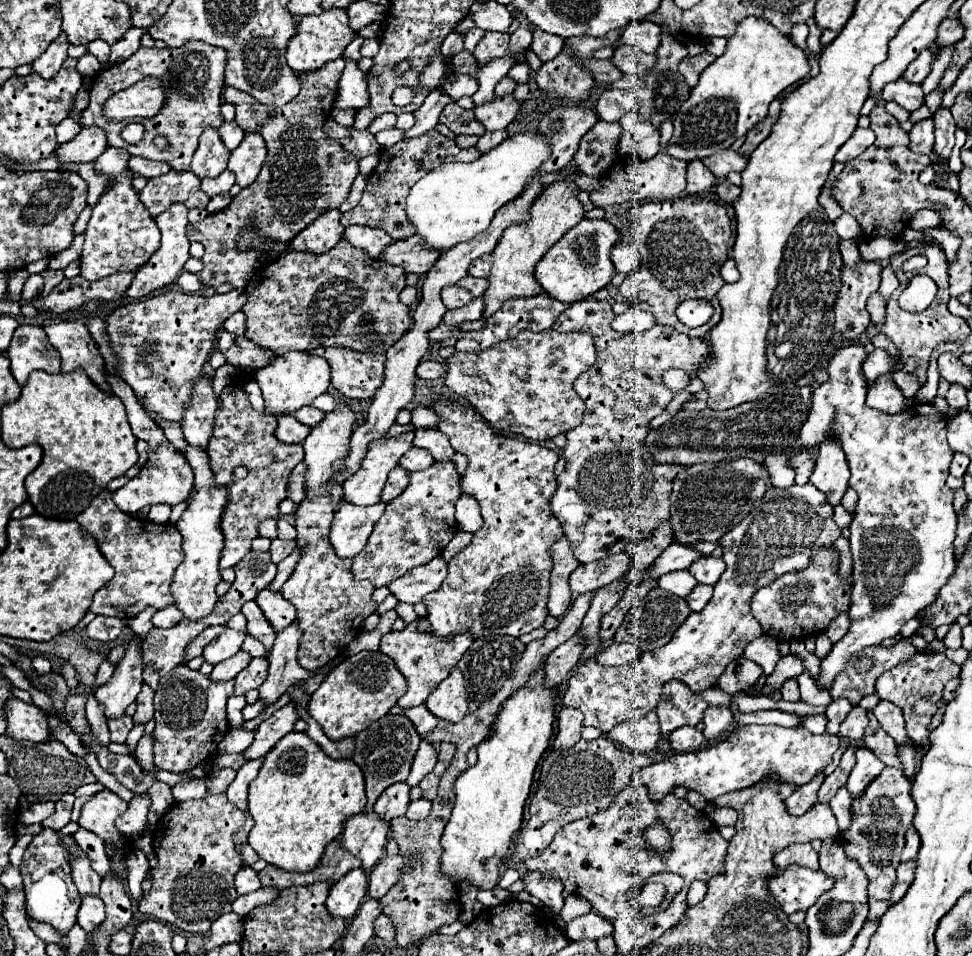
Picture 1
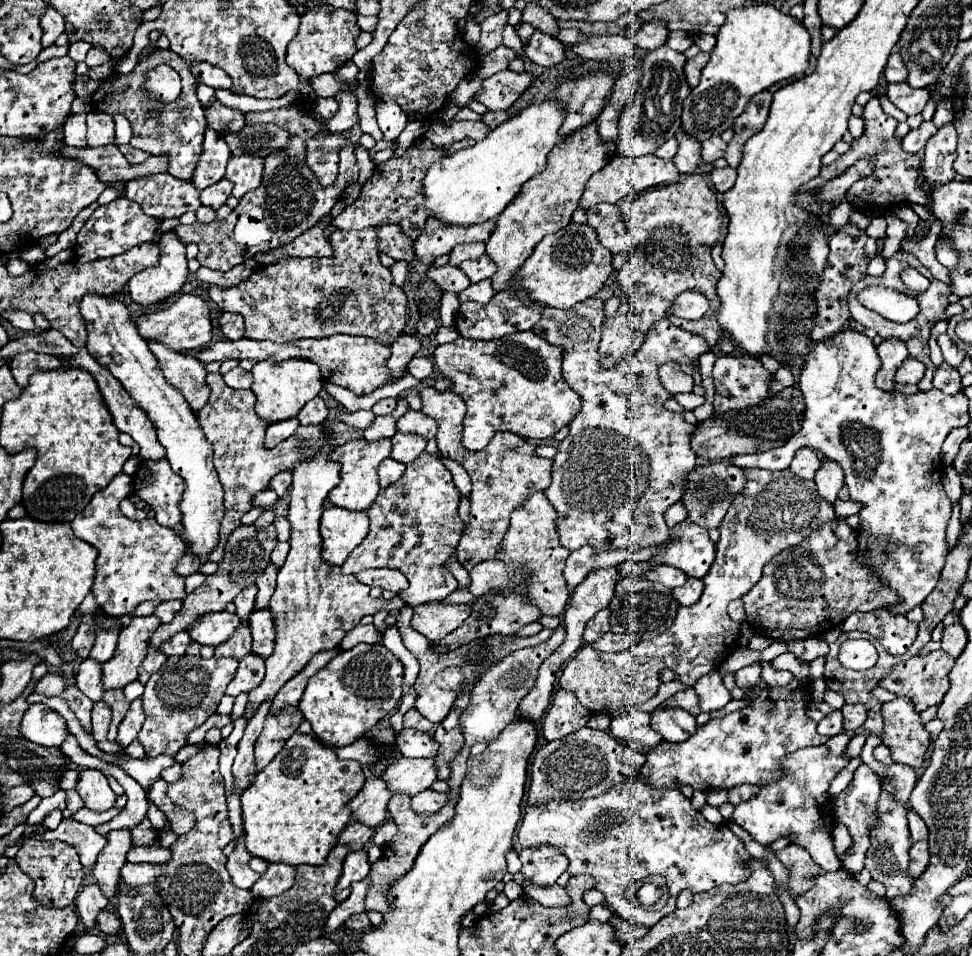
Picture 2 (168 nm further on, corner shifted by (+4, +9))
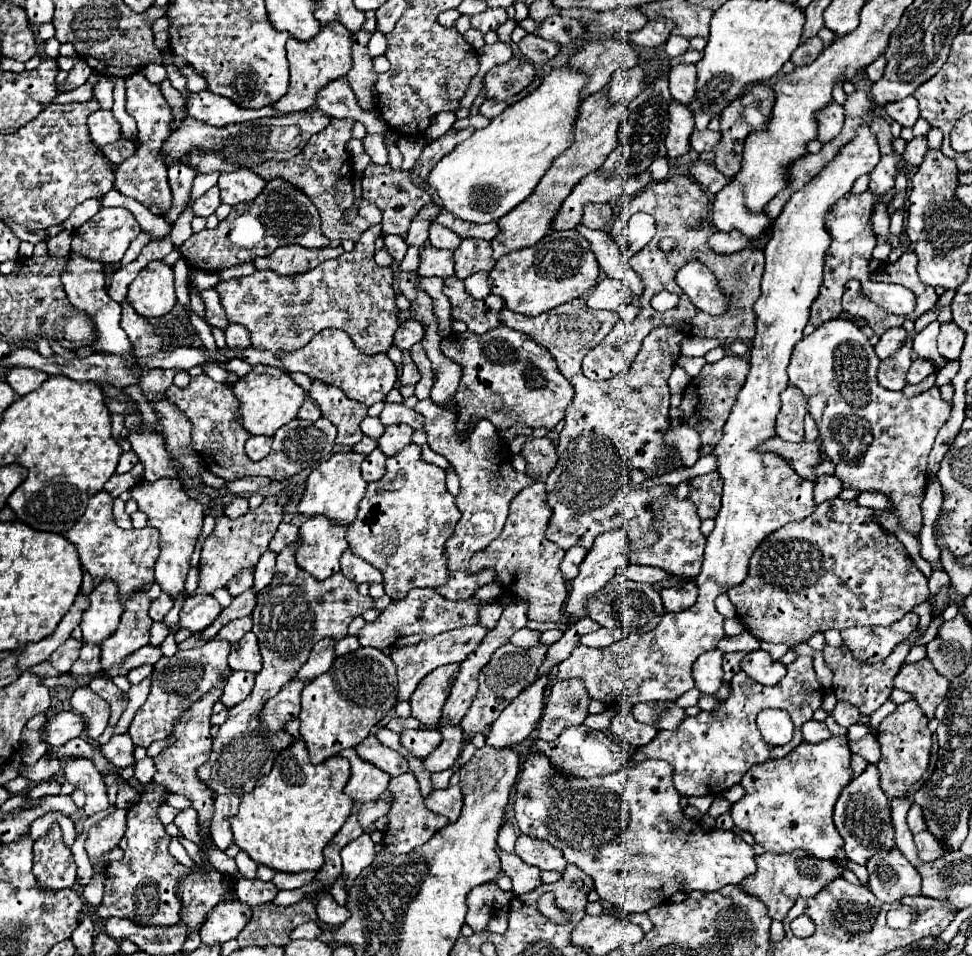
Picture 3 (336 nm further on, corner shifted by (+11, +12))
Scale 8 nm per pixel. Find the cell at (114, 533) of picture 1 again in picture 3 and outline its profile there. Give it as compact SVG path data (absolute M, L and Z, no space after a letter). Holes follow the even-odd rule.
M99 492L89 500L83 518L69 530L67 540L77 548L83 568L101 580L113 580L119 586L119 596L131 596L153 584L153 568L159 556L159 532L155 528L123 530L113 520L113 498L107 492Z

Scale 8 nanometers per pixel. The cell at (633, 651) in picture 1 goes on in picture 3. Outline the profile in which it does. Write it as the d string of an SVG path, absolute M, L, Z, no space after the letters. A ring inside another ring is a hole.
M599 628L597 632L591 632L591 634L581 636L579 642L581 642L583 646L589 646L589 648L605 648L605 646L613 644L617 638L619 638L619 632L617 632L617 630Z

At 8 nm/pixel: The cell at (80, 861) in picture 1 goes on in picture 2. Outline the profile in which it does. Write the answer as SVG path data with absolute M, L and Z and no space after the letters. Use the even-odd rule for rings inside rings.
M88 883L82 887L80 895L76 897L76 909L88 931L92 929L98 911L102 911L106 905L108 905L108 899L100 893L96 883Z

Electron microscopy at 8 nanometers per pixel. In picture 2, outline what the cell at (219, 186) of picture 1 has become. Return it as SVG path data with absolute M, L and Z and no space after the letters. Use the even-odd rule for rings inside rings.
M220 179L220 181L216 181L216 185L210 185L208 189L202 191L200 201L202 201L202 205L218 209L220 205L226 203L230 193L232 193L232 183L228 179Z

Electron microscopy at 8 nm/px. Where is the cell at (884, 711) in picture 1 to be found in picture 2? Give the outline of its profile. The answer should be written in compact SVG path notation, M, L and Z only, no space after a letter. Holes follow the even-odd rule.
M898 697L882 705L884 717L884 737L882 743L890 749L896 763L906 763L918 769L924 763L924 753L930 745L930 735L926 733L920 715L906 697Z

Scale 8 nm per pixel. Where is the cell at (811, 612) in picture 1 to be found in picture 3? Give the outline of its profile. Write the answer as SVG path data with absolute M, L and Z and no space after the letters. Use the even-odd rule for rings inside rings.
M835 498L831 502L823 502L817 506L817 510L809 516L803 518L801 522L791 522L789 526L783 526L781 530L775 530L773 534L769 534L769 538L765 538L761 542L761 546L757 546L757 550L753 552L753 556L749 558L749 574L745 578L745 582L741 582L739 586L733 586L727 590L729 600L733 602L735 610L737 610L737 618L741 618L741 622L745 624L745 628L761 642L773 642L773 644L785 644L785 646L795 646L801 642L807 642L815 632L825 632L825 630L845 630L845 628L853 628L853 626L889 626L897 620L901 620L907 612L911 612L917 604L925 602L929 598L929 588L927 588L927 578L921 574L921 570L913 564L913 560L909 558L909 552L905 550L905 546L895 538L895 534L887 532L877 520L875 520L875 512L873 508L863 508L857 506L855 500L841 500Z

